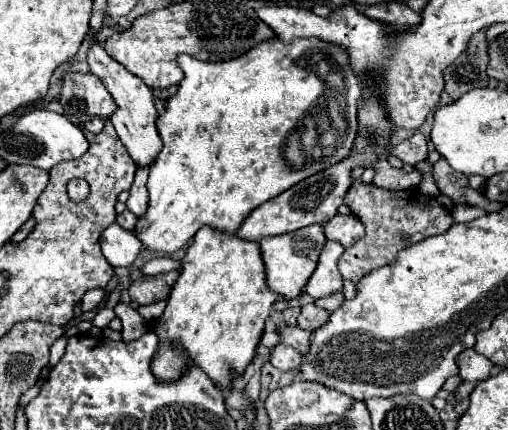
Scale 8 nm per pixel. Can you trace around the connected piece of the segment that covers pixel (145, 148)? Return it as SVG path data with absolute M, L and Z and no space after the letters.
M92 45L88 49L88 65L90 65L90 73L94 73L104 87L110 91L110 95L114 97L118 111L112 115L112 125L120 137L120 141L126 145L130 157L136 161L136 165L150 165L154 155L160 151L162 143L160 143L160 135L156 131L156 117L158 111L154 109L154 101L152 101L152 91L134 75L130 75L130 71L126 71L120 63L116 63L112 57L108 57L108 53L104 51L102 45Z

